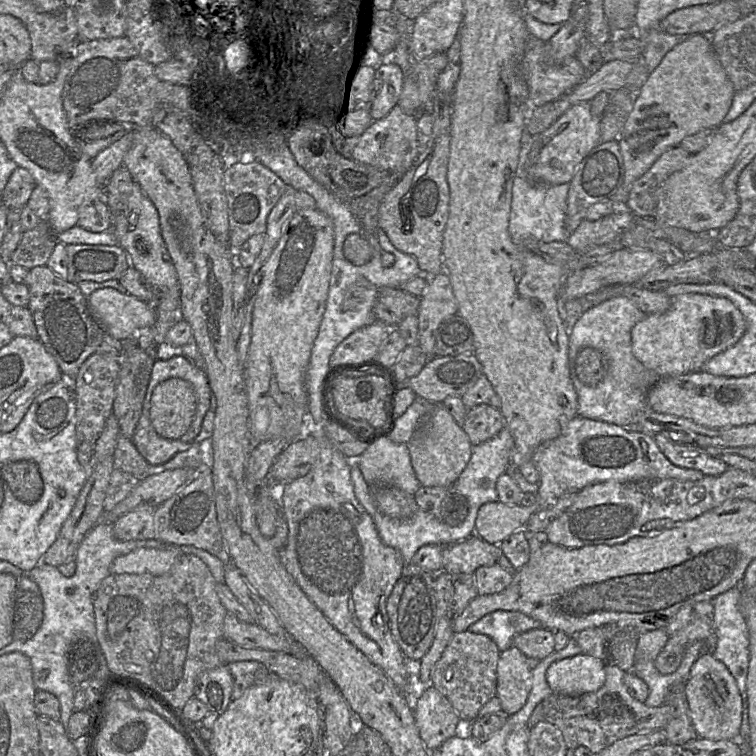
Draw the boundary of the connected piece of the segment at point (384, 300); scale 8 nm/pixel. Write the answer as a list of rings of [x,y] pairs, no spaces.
[[[383,288],[373,307],[378,322],[388,328],[396,328],[407,316],[417,315],[420,297],[401,289]]]

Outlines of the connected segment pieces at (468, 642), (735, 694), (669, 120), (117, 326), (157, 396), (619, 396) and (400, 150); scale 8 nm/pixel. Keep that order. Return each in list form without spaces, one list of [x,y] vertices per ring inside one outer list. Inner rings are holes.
[[[469,630],[453,633],[432,669],[430,684],[448,699],[461,720],[473,722],[479,717],[480,709],[496,696],[499,657],[498,647],[488,636]]]
[[[708,652],[701,654],[691,667],[684,684],[689,717],[700,738],[737,740],[742,723],[742,698],[734,677],[721,661]]]
[[[692,34],[672,48],[648,76],[638,91],[633,109],[618,137],[623,156],[625,175],[620,188],[613,195],[615,209],[627,209],[626,202],[633,183],[669,148],[678,146],[684,138],[701,130],[715,129],[723,123],[735,95],[735,89],[712,47],[709,35]]]
[[[112,287],[94,290],[87,301],[97,324],[120,341],[148,330],[156,321],[152,306]]]
[[[171,377],[154,388],[150,400],[150,420],[165,439],[179,440],[188,430],[196,409],[196,395],[190,382]]]
[[[616,296],[586,310],[573,326],[569,335],[568,364],[570,377],[578,396],[578,415],[588,419],[627,427],[638,421],[638,415],[651,409],[647,402],[648,390],[661,378],[657,374],[643,372],[632,352],[631,331],[647,314],[631,300]],[[591,348],[601,353],[606,364],[606,373],[596,385],[583,383],[576,374],[578,355]]]
[[[397,104],[390,112],[373,123],[361,134],[352,150],[351,158],[378,169],[405,173],[420,152],[417,134],[417,116],[405,113]]]

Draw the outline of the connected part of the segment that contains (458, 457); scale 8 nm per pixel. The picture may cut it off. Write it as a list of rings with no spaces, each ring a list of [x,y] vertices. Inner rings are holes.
[[[438,404],[424,417],[407,443],[411,463],[421,486],[451,486],[467,466],[472,448],[468,435],[449,411]]]

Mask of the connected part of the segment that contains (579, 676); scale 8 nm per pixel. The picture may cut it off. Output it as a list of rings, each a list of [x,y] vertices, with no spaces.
[[[587,654],[552,663],[546,672],[546,681],[553,693],[580,696],[597,691],[605,681],[607,662]]]

